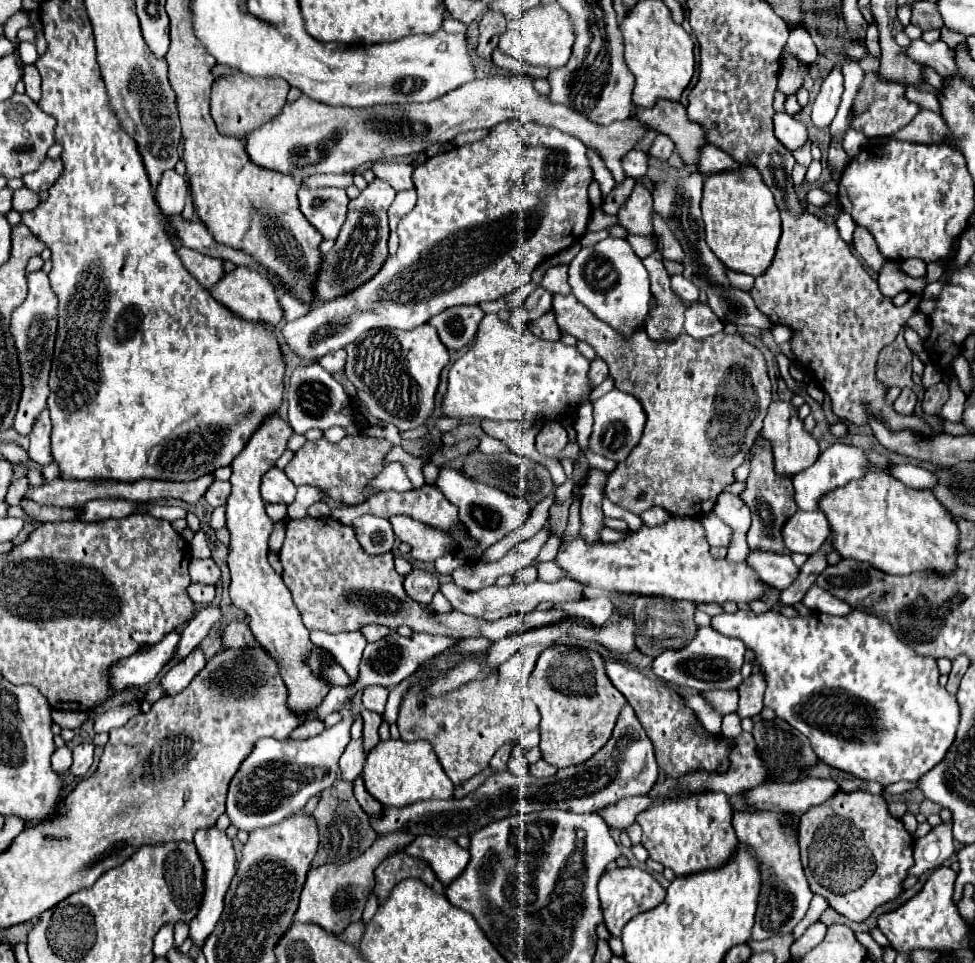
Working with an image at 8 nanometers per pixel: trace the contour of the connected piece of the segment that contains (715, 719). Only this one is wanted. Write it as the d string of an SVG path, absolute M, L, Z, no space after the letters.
M690 695L690 697L684 697L684 703L696 713L696 717L698 717L700 723L704 725L704 729L720 735L722 717L708 705L708 701L704 701L700 695Z

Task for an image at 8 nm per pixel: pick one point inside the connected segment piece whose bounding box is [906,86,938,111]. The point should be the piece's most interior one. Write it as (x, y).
(928, 100)

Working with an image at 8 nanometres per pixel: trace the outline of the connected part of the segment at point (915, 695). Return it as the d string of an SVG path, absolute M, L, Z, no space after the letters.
M738 609L736 613L714 615L712 627L726 637L742 639L744 645L754 651L754 667L760 669L766 681L764 705L772 707L778 717L804 733L826 765L864 781L878 781L880 785L918 781L944 759L954 741L958 703L954 695L940 687L936 659L916 655L894 635L892 627L876 615L854 609L844 617L826 613L786 617L776 611L756 615L750 609Z

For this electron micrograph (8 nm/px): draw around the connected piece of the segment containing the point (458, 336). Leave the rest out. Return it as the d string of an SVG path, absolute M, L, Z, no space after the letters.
M458 305L432 317L430 325L438 329L440 341L450 351L460 351L472 343L482 317L484 311L478 305Z

